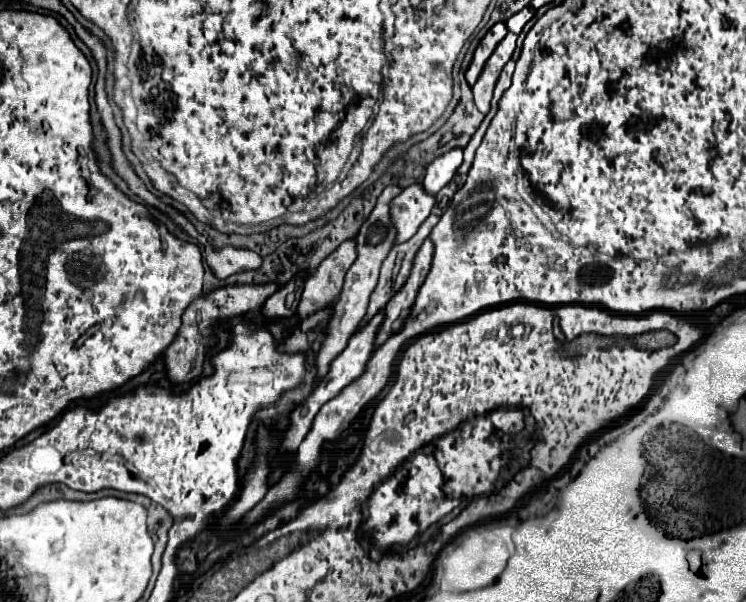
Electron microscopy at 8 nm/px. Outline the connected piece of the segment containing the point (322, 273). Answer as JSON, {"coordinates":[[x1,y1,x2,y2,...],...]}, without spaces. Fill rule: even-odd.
{"coordinates":[[347,240,329,258,325,258,325,262,321,262,309,280,305,280,301,302,297,306,299,320,305,320,307,316,331,306,337,300,345,282,345,274,355,256,355,240]]}

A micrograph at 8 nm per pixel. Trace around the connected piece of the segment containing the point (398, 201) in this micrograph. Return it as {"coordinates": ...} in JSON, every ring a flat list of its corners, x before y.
{"coordinates":[[413,184,405,188,391,204,391,218,393,218,393,226,397,228,395,244,407,242,417,232,417,228,425,222,425,218,431,214,433,206,435,206,435,198,425,194,421,184]]}

